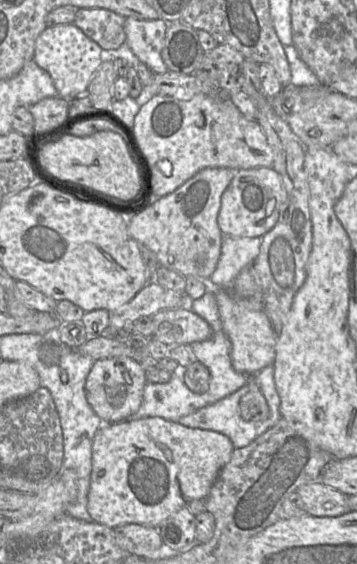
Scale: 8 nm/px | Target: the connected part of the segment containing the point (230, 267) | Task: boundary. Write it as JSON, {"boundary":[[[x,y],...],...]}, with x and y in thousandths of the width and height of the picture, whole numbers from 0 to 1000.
{"boundary":[[[625,417],[619,452],[605,477],[583,495],[588,512],[636,507],[720,457],[734,420],[678,422]]]}

